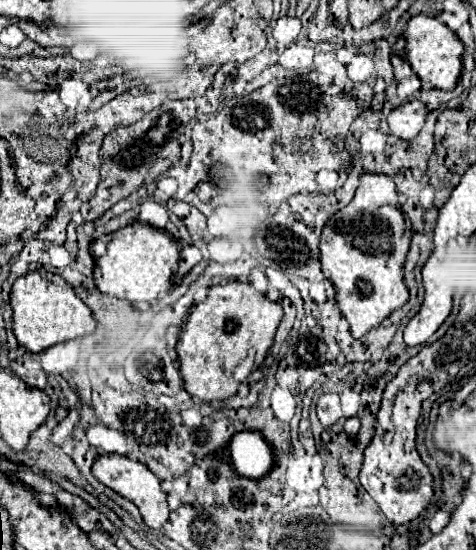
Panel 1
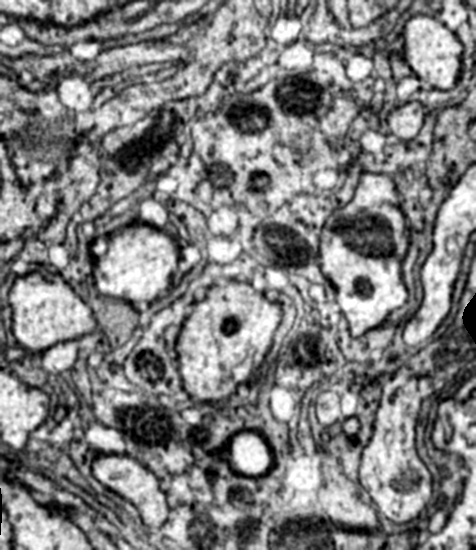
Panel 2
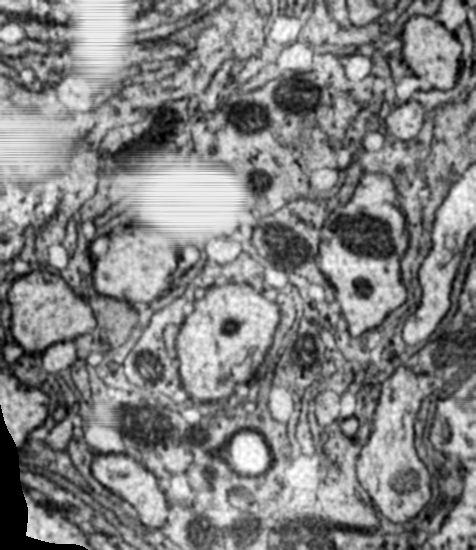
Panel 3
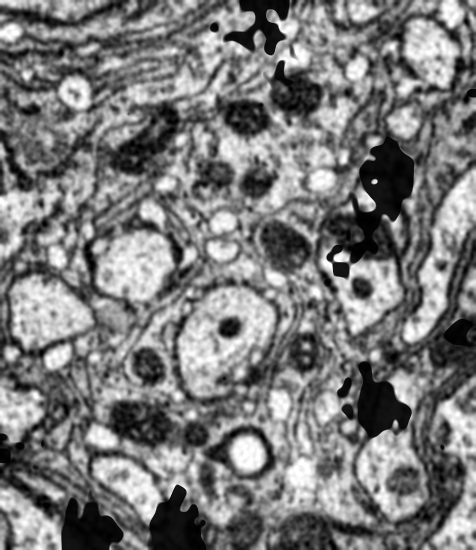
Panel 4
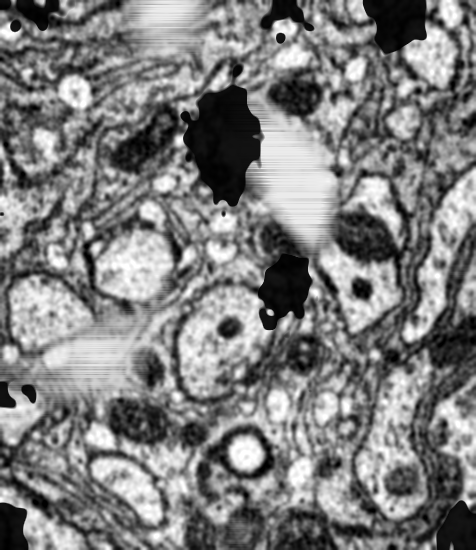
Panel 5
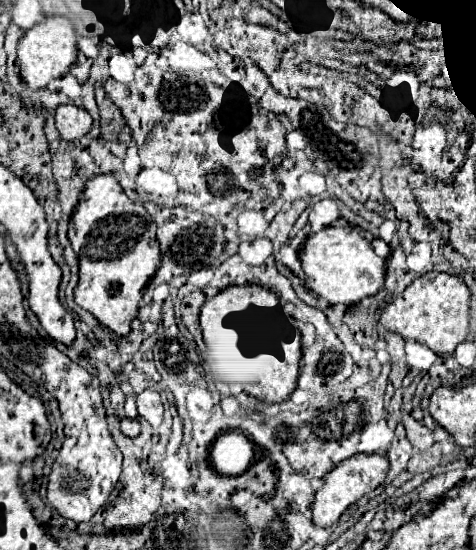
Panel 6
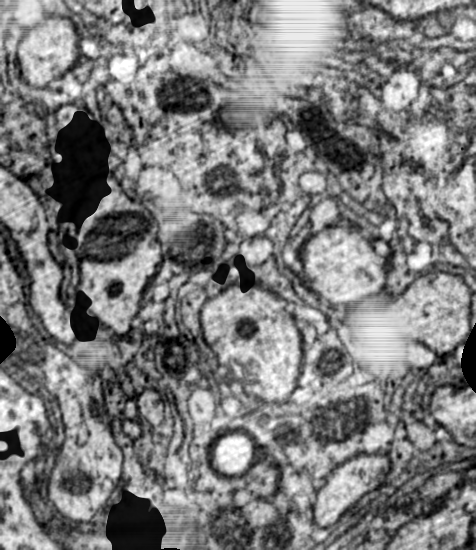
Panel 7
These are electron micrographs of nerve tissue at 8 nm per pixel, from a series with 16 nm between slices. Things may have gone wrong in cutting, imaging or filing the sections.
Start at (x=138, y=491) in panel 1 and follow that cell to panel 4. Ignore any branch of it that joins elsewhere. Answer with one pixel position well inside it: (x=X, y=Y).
(x=119, y=475)

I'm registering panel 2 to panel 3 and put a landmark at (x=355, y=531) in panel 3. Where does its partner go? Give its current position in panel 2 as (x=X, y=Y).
(x=355, y=531)

